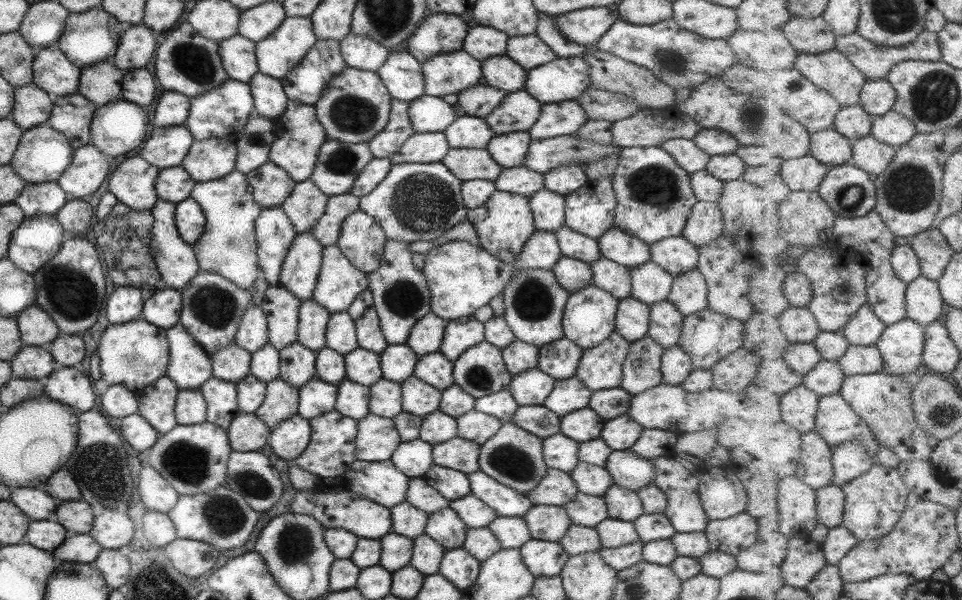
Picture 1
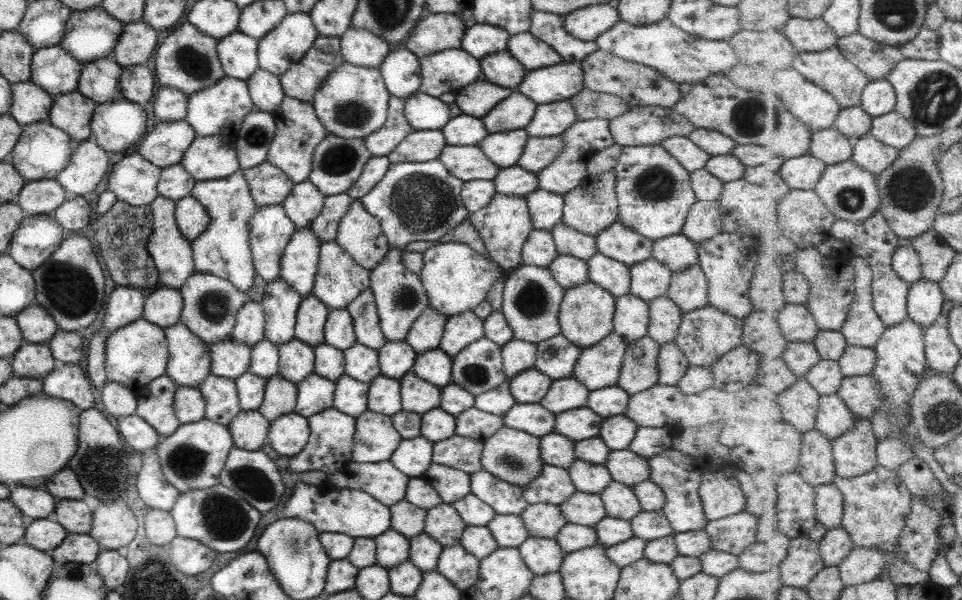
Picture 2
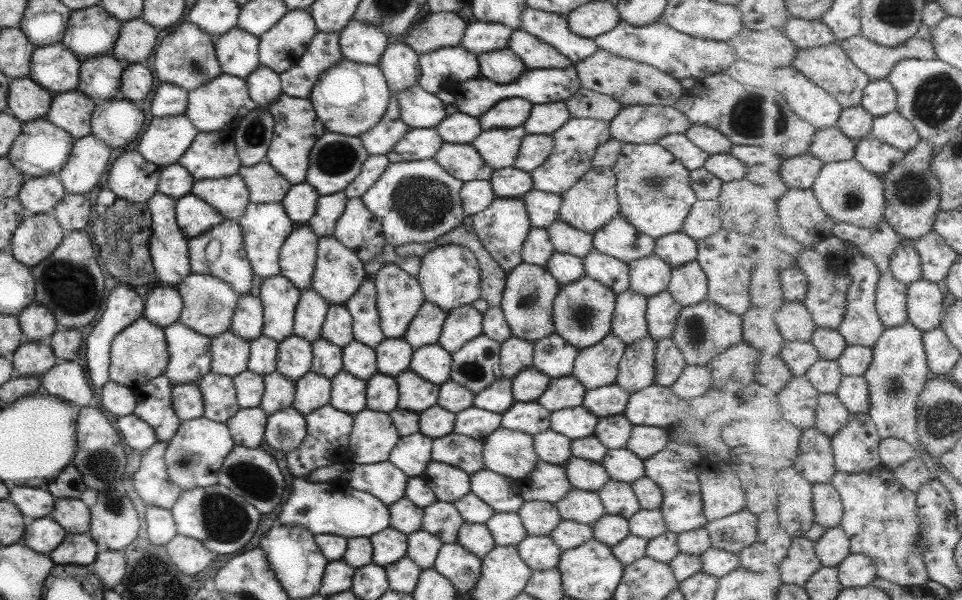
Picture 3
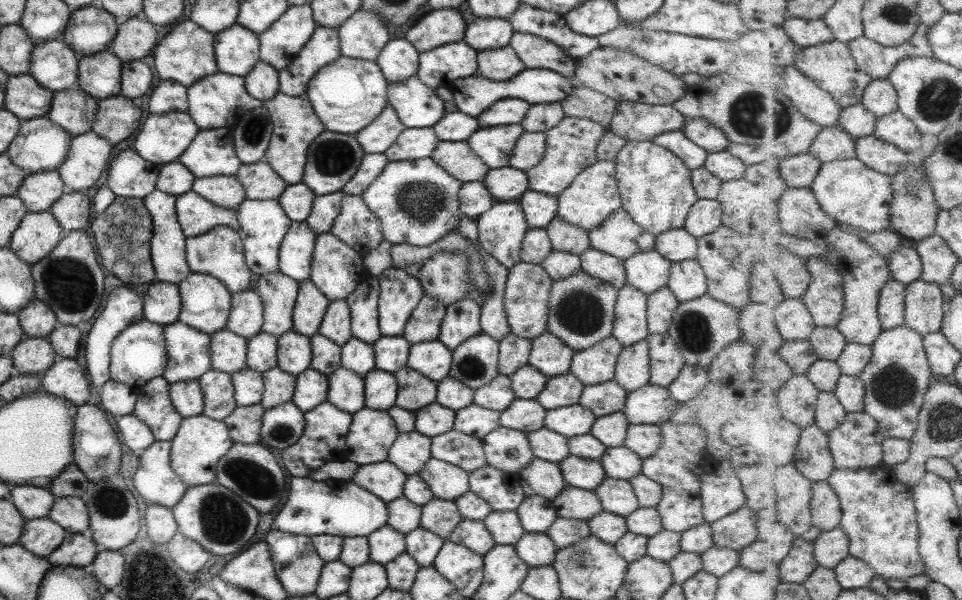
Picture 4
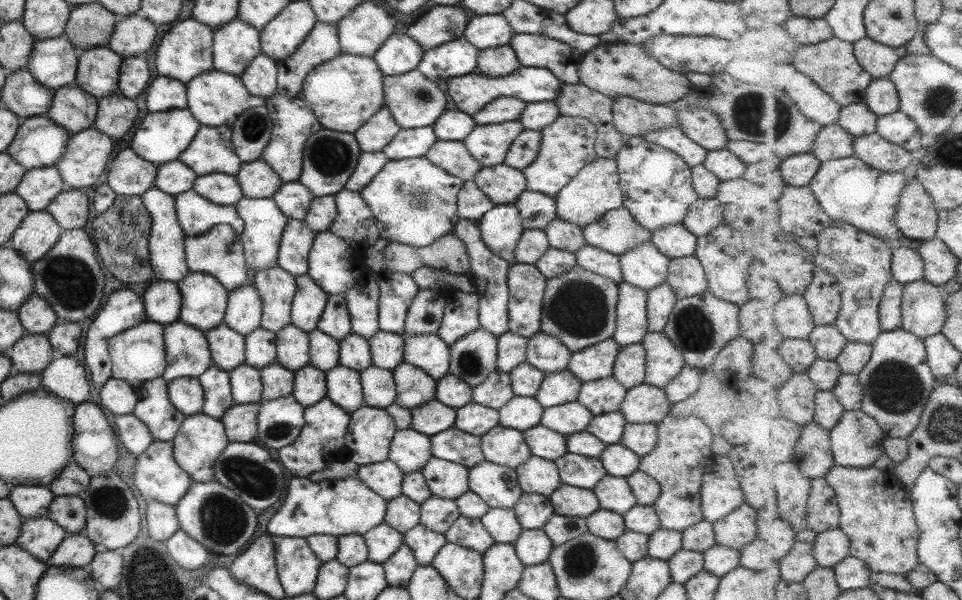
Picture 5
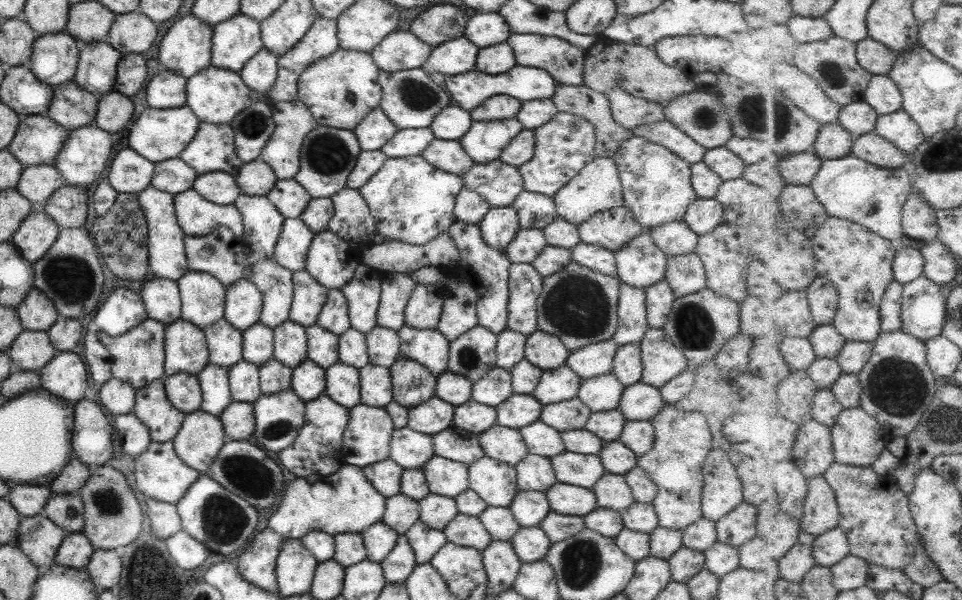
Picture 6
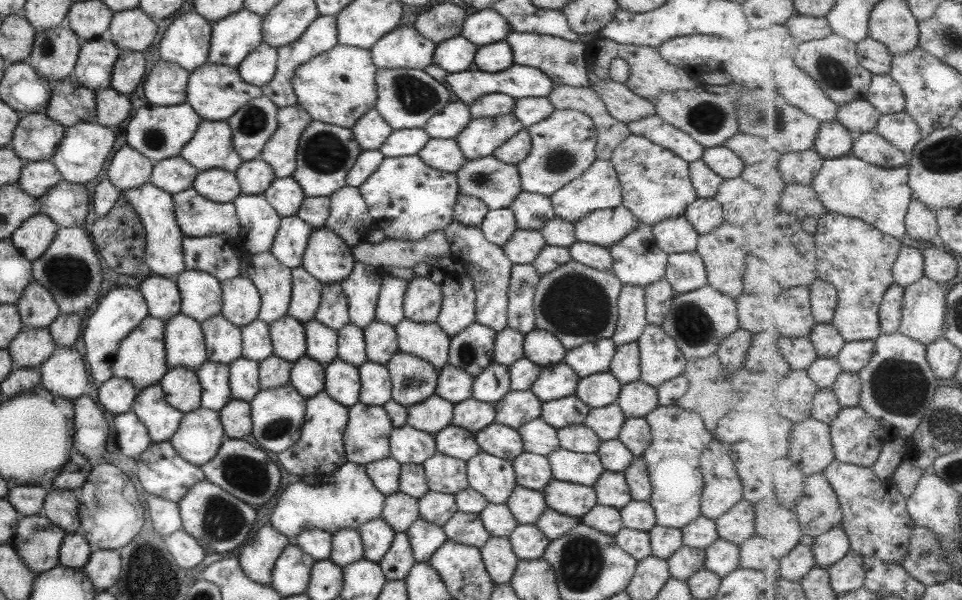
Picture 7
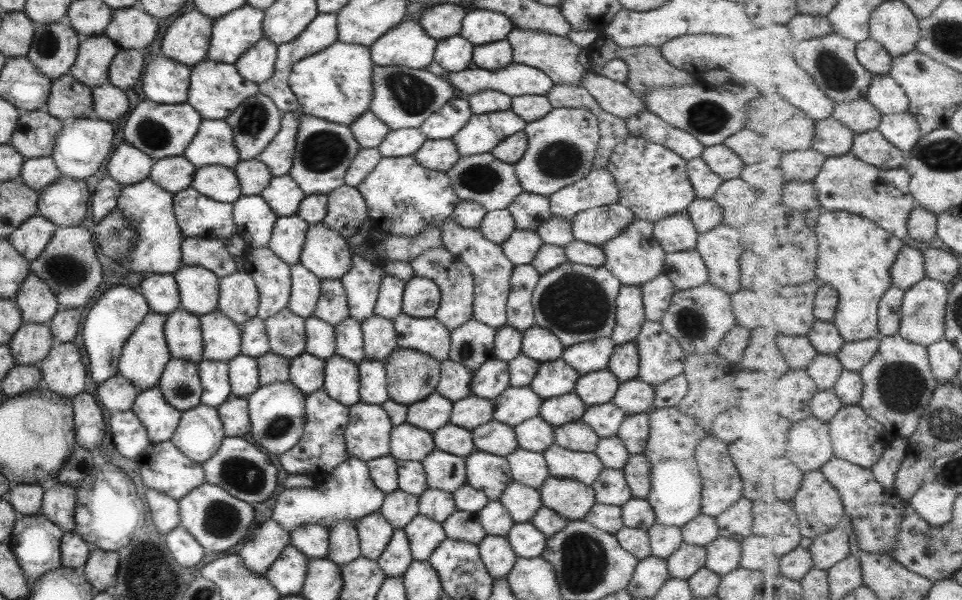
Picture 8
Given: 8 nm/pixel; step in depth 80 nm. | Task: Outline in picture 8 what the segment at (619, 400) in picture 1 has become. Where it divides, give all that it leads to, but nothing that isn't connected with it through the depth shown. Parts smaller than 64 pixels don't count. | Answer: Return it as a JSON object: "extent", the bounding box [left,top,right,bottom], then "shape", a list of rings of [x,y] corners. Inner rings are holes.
{"extent":[572,369,619,407],"shape":[[[608,369],[596,370],[578,375],[572,392],[575,393],[586,407],[609,403],[613,398],[619,381]]]}

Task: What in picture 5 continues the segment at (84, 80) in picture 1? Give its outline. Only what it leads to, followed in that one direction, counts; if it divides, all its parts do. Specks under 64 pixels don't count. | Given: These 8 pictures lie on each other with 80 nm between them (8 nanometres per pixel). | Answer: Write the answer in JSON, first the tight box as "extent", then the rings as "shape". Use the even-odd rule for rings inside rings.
{"extent":[74,47,122,98],"shape":[[[96,47],[78,56],[74,83],[87,94],[97,98],[119,92],[118,76],[122,57],[108,47]]]}

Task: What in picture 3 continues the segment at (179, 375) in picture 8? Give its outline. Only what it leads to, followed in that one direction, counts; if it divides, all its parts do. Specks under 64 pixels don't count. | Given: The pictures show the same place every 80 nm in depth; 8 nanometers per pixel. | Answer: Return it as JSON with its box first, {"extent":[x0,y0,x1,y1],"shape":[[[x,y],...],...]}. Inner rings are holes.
{"extent":[171,383,204,421],"shape":[[[196,383],[172,385],[171,408],[180,421],[201,417],[204,406]]]}

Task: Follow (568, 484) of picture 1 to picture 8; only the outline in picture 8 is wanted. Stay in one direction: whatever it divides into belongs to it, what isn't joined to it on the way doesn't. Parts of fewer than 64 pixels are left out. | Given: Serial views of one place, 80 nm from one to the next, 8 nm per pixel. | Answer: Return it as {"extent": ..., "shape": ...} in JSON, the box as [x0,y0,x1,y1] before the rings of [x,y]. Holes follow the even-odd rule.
{"extent":[505,448,550,489],"shape":[[[517,448],[515,452],[507,454],[505,458],[511,471],[512,480],[523,486],[538,489],[550,476],[542,453]]]}

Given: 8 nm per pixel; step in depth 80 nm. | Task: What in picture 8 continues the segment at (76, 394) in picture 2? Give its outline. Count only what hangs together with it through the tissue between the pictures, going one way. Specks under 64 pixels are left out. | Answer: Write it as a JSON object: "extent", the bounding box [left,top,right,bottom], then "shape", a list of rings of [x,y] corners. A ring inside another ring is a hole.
{"extent":[37,342,85,397],"shape":[[[55,342],[37,367],[47,390],[66,397],[84,392],[85,366],[73,342]]]}

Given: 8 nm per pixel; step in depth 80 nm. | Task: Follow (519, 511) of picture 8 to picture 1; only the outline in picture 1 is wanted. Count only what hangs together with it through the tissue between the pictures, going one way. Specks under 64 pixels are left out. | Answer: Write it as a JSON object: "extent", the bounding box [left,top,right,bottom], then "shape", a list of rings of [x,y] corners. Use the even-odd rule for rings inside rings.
{"extent":[522,505,572,542],"shape":[[[532,505],[522,519],[532,539],[547,542],[559,542],[572,524],[566,510],[560,506]]]}

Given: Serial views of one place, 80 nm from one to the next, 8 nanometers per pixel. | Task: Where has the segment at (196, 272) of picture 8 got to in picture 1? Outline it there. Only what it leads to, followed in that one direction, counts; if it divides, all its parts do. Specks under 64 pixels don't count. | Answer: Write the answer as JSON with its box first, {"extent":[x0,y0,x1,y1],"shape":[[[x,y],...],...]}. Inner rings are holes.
{"extent":[178,270,251,355],"shape":[[[199,270],[179,292],[181,308],[178,323],[205,352],[211,355],[234,343],[241,317],[251,305],[249,291],[239,289],[218,274]]]}

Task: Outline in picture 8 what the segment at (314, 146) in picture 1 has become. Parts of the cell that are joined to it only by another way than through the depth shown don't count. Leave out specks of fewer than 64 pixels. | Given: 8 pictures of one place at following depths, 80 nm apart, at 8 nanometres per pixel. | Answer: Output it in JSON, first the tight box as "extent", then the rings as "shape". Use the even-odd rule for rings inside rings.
{"extent":[256,111,300,177],"shape":[[[300,111],[282,113],[277,134],[256,157],[258,162],[267,166],[267,170],[273,177],[288,175],[291,169]]]}

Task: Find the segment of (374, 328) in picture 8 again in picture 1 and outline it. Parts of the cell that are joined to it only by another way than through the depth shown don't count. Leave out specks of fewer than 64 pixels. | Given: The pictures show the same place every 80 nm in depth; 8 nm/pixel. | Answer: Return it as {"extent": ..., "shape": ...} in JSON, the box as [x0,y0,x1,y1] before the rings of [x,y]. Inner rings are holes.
{"extent":[380,344,418,383],"shape":[[[405,344],[387,345],[380,356],[382,378],[401,383],[414,371],[418,356]]]}

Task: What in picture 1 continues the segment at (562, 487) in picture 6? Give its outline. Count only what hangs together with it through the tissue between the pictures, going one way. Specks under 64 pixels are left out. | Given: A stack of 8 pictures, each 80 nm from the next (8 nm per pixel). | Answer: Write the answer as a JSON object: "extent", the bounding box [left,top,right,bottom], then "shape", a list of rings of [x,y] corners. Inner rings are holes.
{"extent":[562,492,608,529],"shape":[[[581,492],[562,507],[573,525],[586,526],[590,529],[608,517],[603,497],[589,496]]]}

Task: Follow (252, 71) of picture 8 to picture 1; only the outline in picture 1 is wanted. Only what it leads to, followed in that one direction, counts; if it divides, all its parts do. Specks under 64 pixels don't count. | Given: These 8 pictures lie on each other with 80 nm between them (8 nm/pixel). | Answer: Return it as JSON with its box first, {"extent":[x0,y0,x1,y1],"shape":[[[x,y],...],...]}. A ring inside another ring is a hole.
{"extent":[248,72,288,121],"shape":[[[257,72],[248,82],[248,90],[252,96],[254,114],[271,121],[283,114],[288,98],[276,78]]]}

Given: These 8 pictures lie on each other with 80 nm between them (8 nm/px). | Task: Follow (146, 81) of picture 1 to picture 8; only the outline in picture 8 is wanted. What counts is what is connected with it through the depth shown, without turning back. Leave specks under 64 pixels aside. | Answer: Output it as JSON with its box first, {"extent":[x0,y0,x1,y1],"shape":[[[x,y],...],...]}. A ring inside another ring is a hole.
{"extent":[108,49,143,90],"shape":[[[119,49],[108,66],[108,83],[119,90],[127,90],[137,84],[143,73],[143,58],[135,50]]]}

